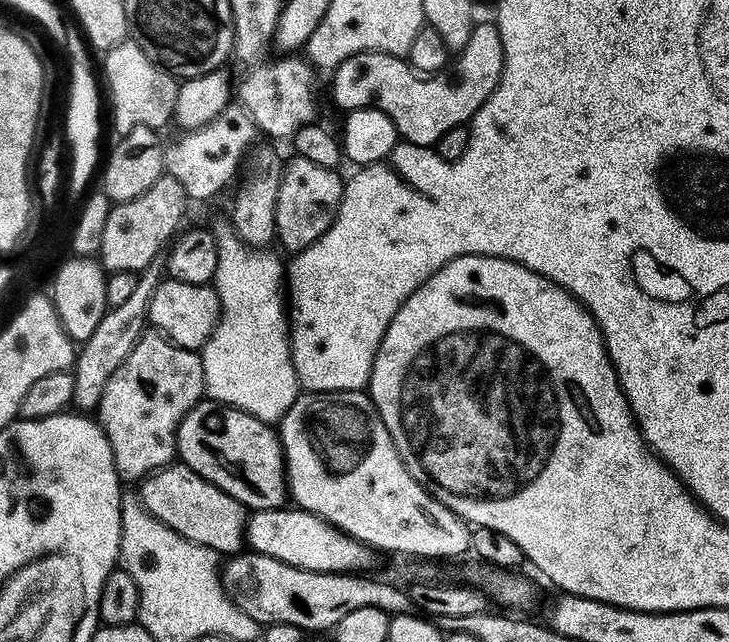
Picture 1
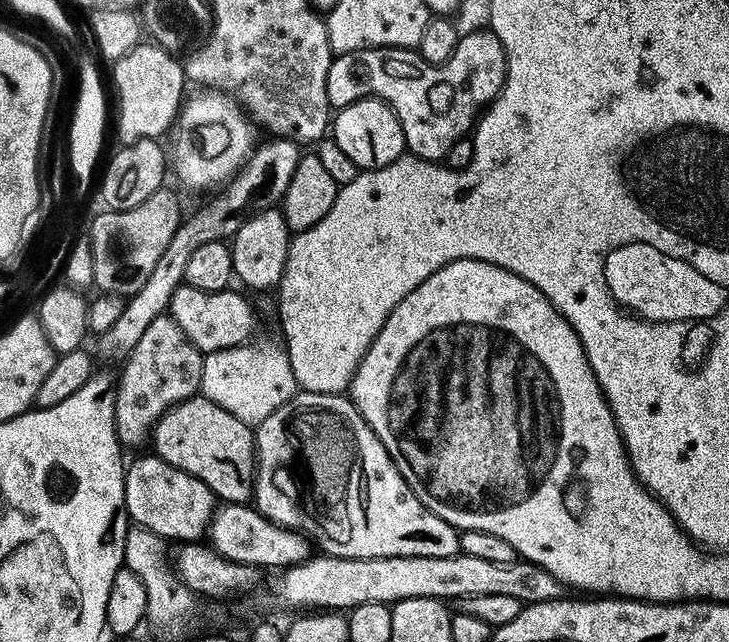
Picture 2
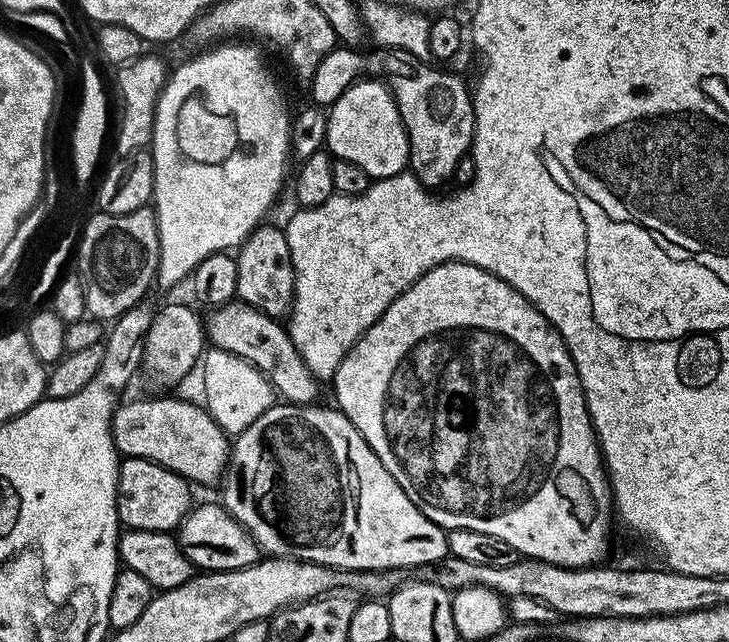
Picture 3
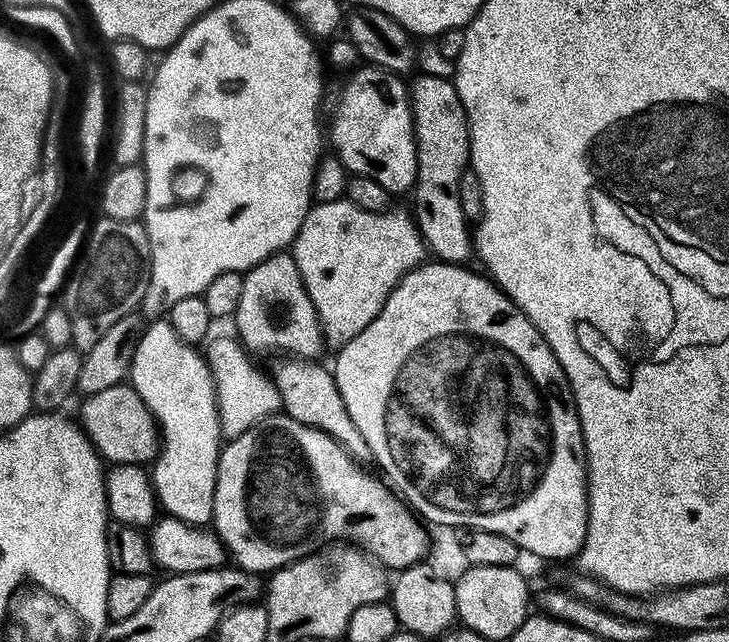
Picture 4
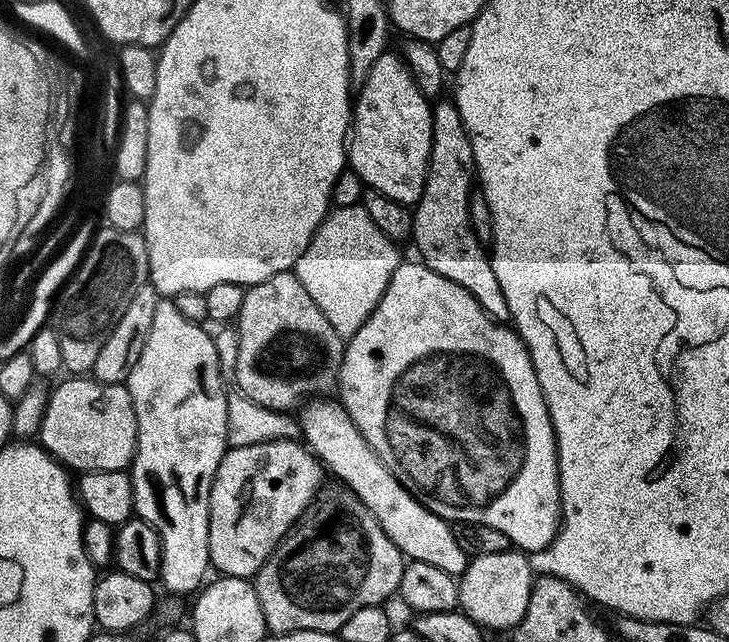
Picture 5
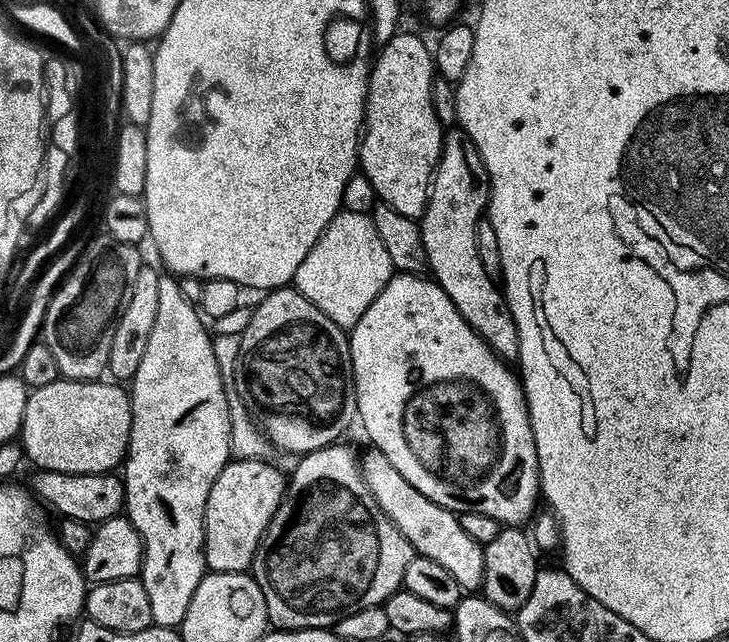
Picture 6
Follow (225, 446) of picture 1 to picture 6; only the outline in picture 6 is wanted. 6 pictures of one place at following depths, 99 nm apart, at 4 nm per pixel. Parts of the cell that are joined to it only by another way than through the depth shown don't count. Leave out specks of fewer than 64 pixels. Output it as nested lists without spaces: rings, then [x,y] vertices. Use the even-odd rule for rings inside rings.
[[[66,380],[50,382],[41,388],[29,391],[24,415],[24,427],[19,439],[23,443],[24,455],[33,460],[37,469],[45,472],[66,474],[90,474],[91,472],[112,472],[123,465],[128,455],[128,443],[132,433],[132,398],[124,392],[119,383],[99,380]]]

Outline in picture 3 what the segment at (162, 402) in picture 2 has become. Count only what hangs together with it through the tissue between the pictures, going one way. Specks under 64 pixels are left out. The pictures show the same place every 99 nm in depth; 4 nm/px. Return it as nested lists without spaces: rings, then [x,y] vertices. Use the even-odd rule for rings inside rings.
[[[191,303],[168,304],[165,308],[156,308],[150,330],[144,339],[143,371],[152,375],[156,384],[176,384],[184,380],[192,371],[197,371],[206,352],[206,324],[195,312]]]

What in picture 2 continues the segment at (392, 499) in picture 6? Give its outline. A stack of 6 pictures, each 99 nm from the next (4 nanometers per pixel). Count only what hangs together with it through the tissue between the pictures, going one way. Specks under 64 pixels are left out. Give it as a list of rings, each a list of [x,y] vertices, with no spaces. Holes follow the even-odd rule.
[[[180,283],[169,300],[167,315],[178,322],[182,334],[190,338],[190,342],[201,354],[226,350],[249,343],[256,335],[256,312],[250,301],[243,296],[245,293],[232,292],[231,287],[217,292],[197,290],[195,286]]]

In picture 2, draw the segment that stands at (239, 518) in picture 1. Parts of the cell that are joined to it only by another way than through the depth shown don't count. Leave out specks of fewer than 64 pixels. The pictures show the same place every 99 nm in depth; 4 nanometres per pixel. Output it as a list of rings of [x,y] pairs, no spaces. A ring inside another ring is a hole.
[[[149,454],[140,456],[136,461],[129,463],[124,470],[124,505],[128,511],[129,521],[137,528],[145,528],[152,531],[154,535],[165,541],[196,542],[207,533],[209,524],[212,523],[212,515],[218,507],[218,497],[212,493],[210,486],[194,474],[186,474],[186,470],[178,470],[170,466],[161,456]]]

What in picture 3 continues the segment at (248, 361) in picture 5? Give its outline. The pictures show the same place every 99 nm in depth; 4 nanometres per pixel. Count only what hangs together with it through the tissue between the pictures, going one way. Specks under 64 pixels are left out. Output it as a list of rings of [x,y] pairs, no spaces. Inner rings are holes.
[[[283,227],[255,228],[235,253],[238,266],[237,297],[243,303],[257,308],[267,316],[284,318],[291,313],[292,299],[296,296],[294,262],[290,258],[290,246],[286,242]]]

